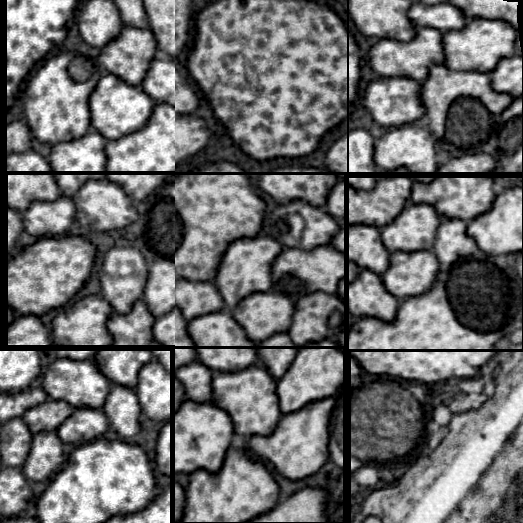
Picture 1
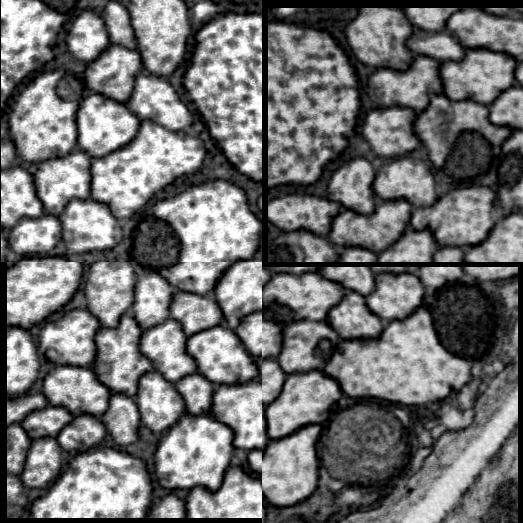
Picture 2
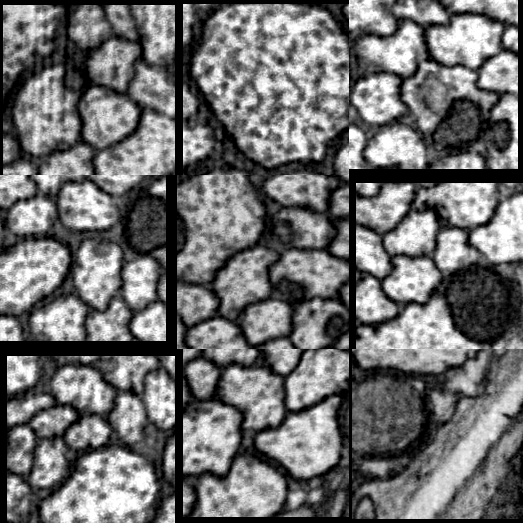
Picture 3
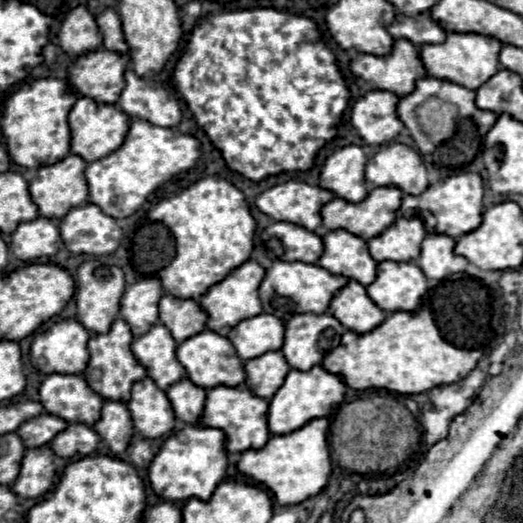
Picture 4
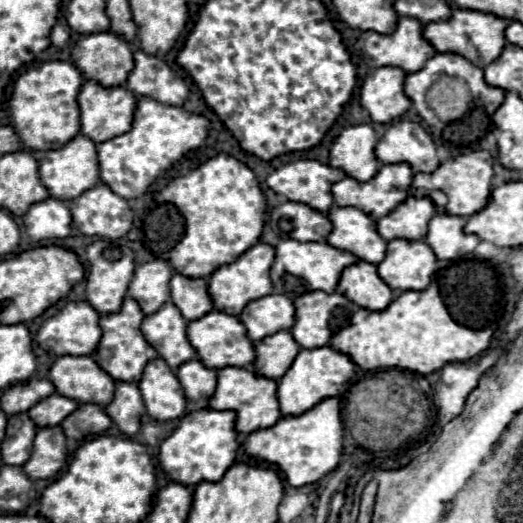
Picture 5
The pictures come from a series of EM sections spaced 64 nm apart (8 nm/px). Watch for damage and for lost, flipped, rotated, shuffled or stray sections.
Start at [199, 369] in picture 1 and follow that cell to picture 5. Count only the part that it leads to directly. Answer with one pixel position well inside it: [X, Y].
[197, 382]

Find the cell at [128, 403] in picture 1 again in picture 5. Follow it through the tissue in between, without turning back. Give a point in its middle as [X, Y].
[125, 410]

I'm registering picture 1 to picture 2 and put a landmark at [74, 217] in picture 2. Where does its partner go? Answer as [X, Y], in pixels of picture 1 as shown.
[88, 200]

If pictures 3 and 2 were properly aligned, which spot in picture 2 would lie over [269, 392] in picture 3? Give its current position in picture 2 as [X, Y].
[258, 411]

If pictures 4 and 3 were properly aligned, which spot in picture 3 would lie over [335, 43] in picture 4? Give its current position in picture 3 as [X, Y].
[347, 32]

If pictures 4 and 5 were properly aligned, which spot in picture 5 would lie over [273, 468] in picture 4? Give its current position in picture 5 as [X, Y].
[288, 447]

